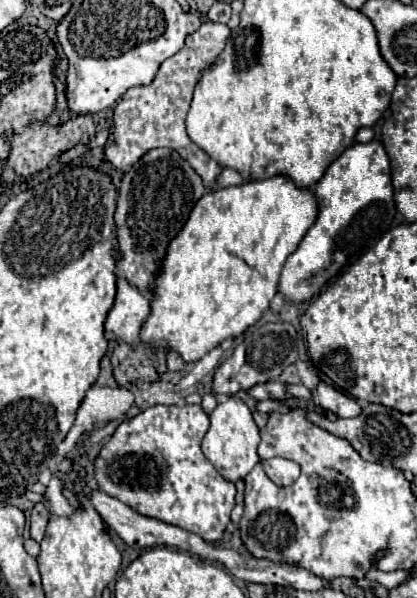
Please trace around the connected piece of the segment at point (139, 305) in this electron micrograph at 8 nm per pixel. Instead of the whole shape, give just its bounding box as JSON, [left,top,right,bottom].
[105,278,149,344]

